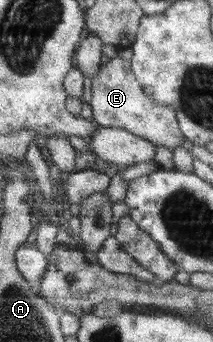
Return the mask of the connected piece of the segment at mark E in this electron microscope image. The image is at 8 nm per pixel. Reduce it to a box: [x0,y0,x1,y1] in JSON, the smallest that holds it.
[91,57,185,151]

